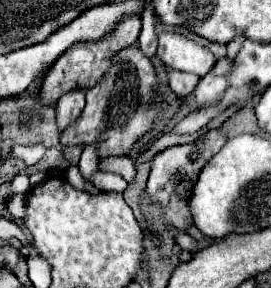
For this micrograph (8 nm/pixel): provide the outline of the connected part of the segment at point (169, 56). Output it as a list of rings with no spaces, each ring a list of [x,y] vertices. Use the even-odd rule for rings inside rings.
[[[174,32],[158,34],[156,56],[166,68],[180,70],[180,72],[192,72],[198,78],[204,78],[208,70],[214,66],[214,56],[208,48]]]

